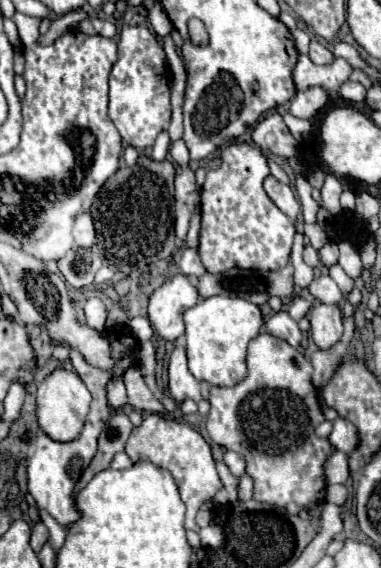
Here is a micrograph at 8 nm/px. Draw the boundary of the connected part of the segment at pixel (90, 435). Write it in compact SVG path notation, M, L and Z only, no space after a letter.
M70 348L70 362L72 362L74 370L78 374L82 374L84 380L90 382L88 388L90 388L90 394L92 394L92 404L90 404L90 412L88 412L84 430L82 430L82 434L76 440L66 442L66 444L54 442L46 434L38 432L38 438L34 442L34 454L28 458L28 492L34 496L38 508L46 510L64 530L68 530L80 518L80 512L78 512L76 502L74 502L74 486L80 480L82 472L88 468L90 460L94 458L98 434L100 434L100 430L104 426L104 420L110 416L110 408L108 408L108 400L106 400L106 384L112 378L110 372L92 368L72 348Z

